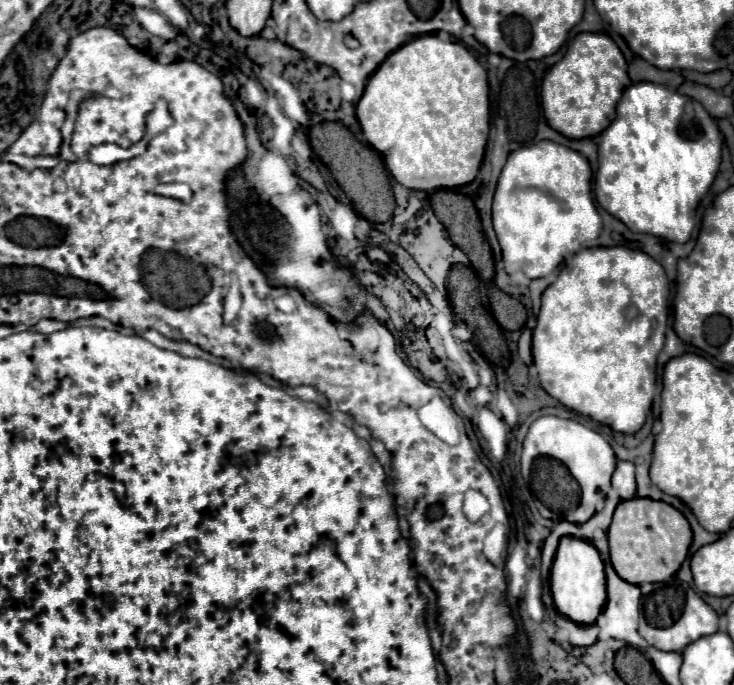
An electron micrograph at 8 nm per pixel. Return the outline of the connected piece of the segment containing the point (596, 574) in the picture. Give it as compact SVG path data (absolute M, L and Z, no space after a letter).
M564 536L564 540L560 540L558 544L554 564L550 570L550 588L554 604L562 616L574 620L576 624L592 624L606 602L604 564L594 544L590 544L588 540Z

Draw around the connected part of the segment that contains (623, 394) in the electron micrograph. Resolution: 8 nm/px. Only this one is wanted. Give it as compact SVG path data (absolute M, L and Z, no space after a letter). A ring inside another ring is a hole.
M626 246L593 247L574 254L558 278L544 290L537 316L532 356L542 388L564 406L608 424L616 432L636 434L656 390L656 358L665 342L669 281L664 268L648 254Z

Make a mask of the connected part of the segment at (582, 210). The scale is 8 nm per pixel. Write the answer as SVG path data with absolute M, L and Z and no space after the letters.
M540 140L540 144L524 146L516 152L510 152L498 178L492 204L492 222L508 274L524 272L528 278L544 278L564 260L564 256L578 252L584 242L598 238L602 230L602 218L592 202L590 178L592 172L588 160L580 152L570 150L552 140Z

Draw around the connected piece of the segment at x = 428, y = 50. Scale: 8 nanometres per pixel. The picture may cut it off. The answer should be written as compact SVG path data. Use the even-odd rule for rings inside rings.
M424 34L392 52L370 76L364 96L356 104L356 116L366 140L384 156L396 182L410 190L432 192L474 180L490 130L488 108L488 76L478 60L458 42L444 42L434 34Z

